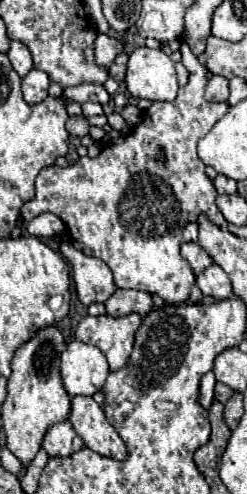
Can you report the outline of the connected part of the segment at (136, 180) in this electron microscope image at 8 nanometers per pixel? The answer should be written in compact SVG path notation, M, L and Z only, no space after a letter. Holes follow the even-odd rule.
M182 40L182 64L190 72L190 82L178 90L176 100L172 102L152 102L152 106L142 116L142 122L134 126L134 130L124 138L124 142L108 144L100 156L96 158L80 158L76 164L60 168L48 166L42 168L36 178L34 198L24 202L20 208L20 216L24 220L32 220L40 212L54 212L60 220L66 222L70 230L72 244L84 252L86 256L100 258L108 264L114 274L116 288L134 288L144 290L148 294L160 294L160 298L168 304L184 304L190 296L190 288L194 286L194 274L190 264L180 256L180 236L186 224L196 222L200 214L206 214L216 226L226 224L222 212L216 206L216 188L212 180L204 172L204 162L196 154L196 144L204 138L212 126L228 112L228 104L214 104L204 98L206 88L206 68L198 62L192 50ZM160 148L166 150L166 162L160 160Z

